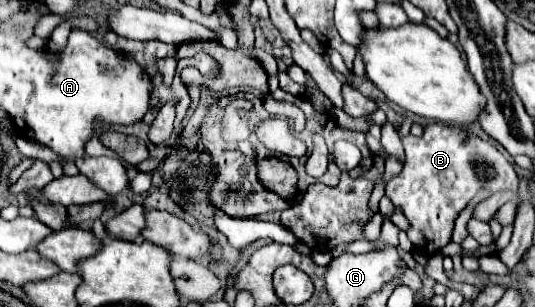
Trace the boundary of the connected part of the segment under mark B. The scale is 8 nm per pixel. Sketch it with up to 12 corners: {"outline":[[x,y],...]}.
{"outline":[[465,128],[407,136],[385,196],[425,256],[451,242],[479,190],[519,188],[513,164]]}

